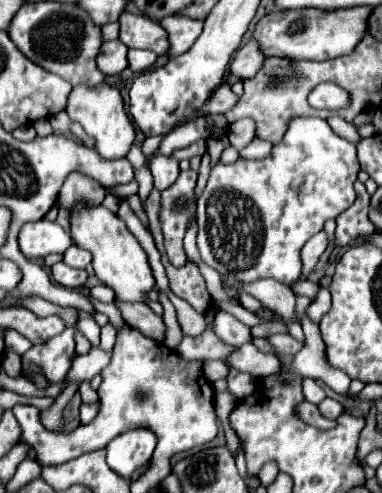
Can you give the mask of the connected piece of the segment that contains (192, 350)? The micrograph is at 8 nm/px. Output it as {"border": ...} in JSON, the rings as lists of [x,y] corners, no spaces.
{"border":[[[208,309],[204,313],[208,329],[200,337],[184,337],[182,343],[178,345],[178,353],[186,361],[204,361],[204,359],[224,359],[232,347],[224,347],[216,335],[212,335],[212,319],[214,319],[214,309]]]}

